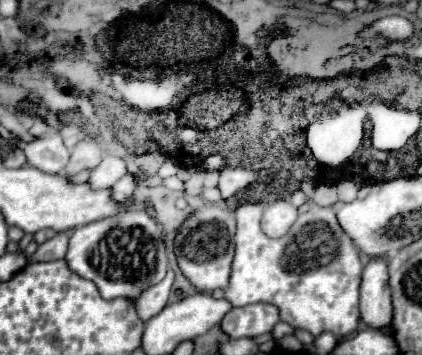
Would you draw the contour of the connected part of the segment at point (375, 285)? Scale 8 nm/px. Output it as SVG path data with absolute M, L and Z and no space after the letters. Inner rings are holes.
M370 258L364 266L360 280L360 318L370 328L390 326L392 302L388 288L388 262L386 258Z

